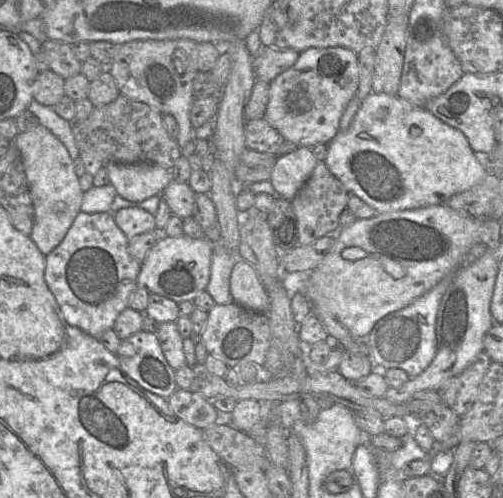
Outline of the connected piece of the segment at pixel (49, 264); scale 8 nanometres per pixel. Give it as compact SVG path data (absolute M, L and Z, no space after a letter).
M80 211L62 242L45 256L45 282L55 297L66 322L99 340L101 333L113 329L118 315L129 307L129 298L137 288L141 263L128 252L129 240L110 212Z

